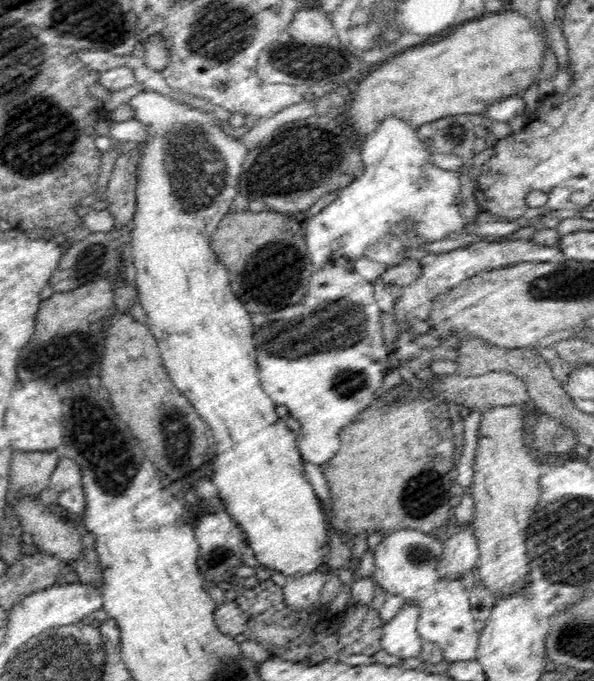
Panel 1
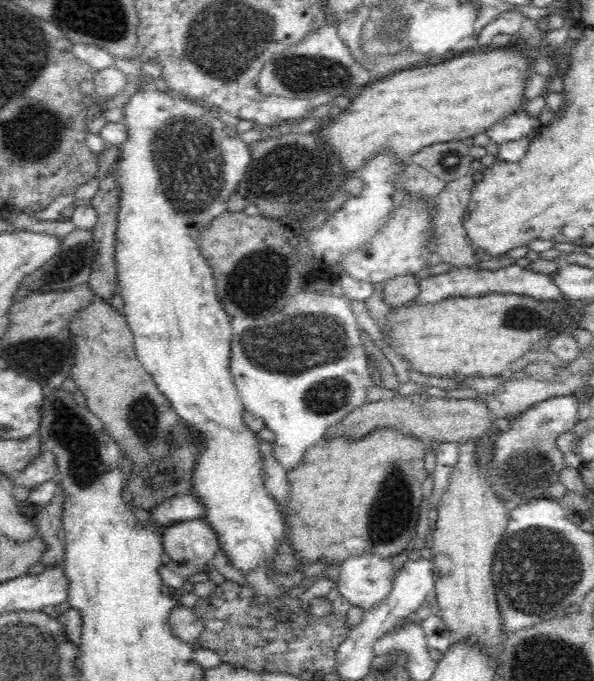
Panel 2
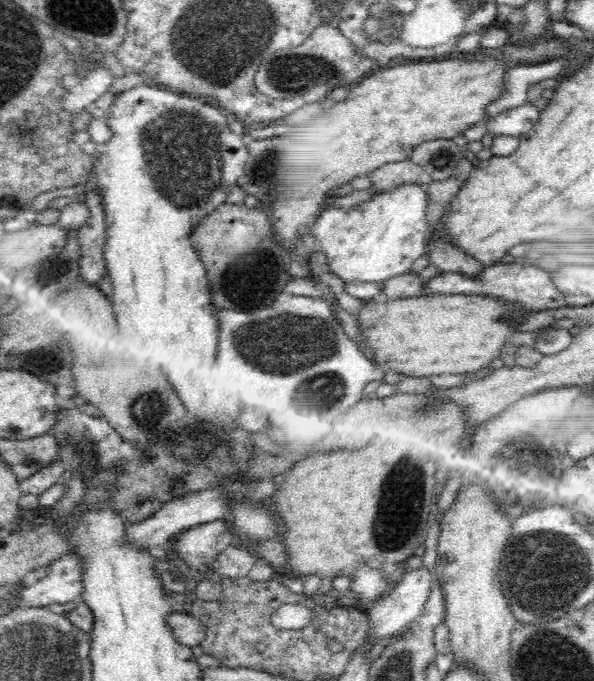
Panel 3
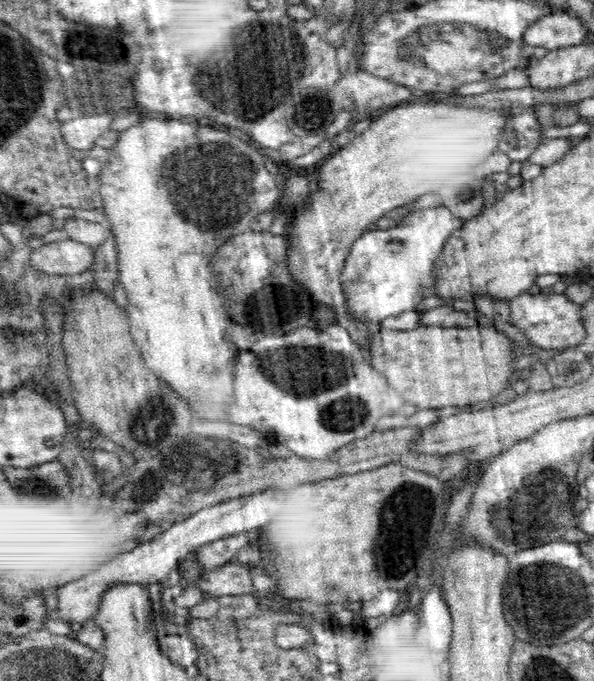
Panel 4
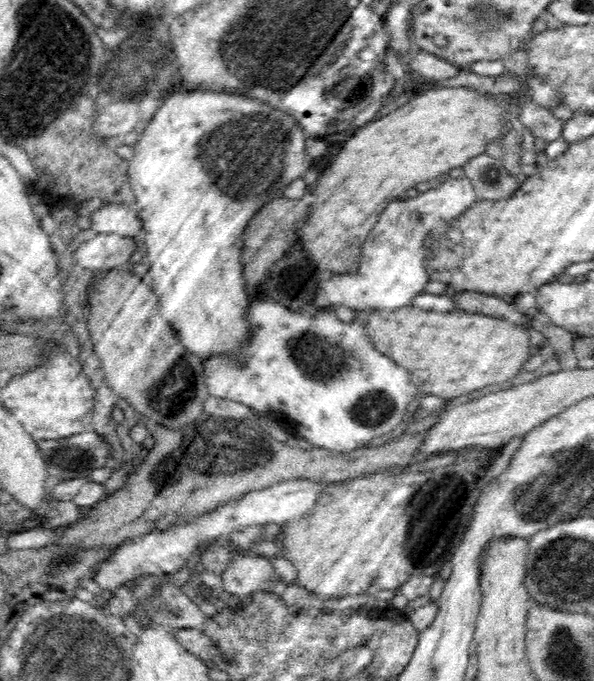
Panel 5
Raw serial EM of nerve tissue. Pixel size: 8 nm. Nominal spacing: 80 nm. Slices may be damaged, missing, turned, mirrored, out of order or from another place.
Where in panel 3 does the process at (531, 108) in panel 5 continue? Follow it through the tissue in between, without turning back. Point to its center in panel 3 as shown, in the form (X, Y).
(518, 80)

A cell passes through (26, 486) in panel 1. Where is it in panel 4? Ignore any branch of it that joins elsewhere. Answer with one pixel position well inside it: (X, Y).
(37, 486)

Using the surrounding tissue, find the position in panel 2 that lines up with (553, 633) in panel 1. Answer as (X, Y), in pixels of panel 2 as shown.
(510, 662)

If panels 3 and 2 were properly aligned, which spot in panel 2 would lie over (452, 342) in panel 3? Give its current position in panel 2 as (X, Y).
(459, 345)

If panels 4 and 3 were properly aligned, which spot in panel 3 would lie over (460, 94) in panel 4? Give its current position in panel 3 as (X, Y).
(437, 58)

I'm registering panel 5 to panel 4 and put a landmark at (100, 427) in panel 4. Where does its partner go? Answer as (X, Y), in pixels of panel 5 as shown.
(127, 402)

